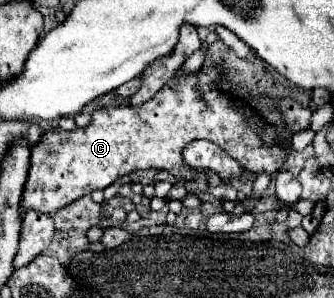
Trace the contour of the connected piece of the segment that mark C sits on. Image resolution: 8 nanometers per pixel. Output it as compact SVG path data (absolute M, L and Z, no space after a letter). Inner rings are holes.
M203 67L197 73L191 75L183 75L177 79L169 79L167 85L163 85L163 89L149 99L147 103L139 105L139 107L131 107L131 105L111 105L111 107L101 107L93 111L93 119L87 127L79 129L75 127L73 131L63 131L59 127L49 129L43 133L43 137L39 139L39 143L35 147L31 147L31 169L29 169L29 177L27 177L27 189L23 191L23 203L21 203L21 211L39 211L39 213L53 213L57 209L67 207L71 201L93 193L95 189L105 189L107 185L115 183L117 179L121 179L123 175L135 171L135 169L165 169L175 177L181 177L185 181L193 181L196 172L181 159L183 149L197 139L207 139L215 145L219 145L223 151L227 151L245 171L249 173L269 173L275 175L283 169L285 163L285 151L283 151L283 143L281 139L277 139L277 143L269 145L265 141L261 141L261 135L257 131L253 131L247 123L245 123L245 115L243 115L243 105L247 105L241 95L235 93L227 93L223 89L219 89L219 67Z

